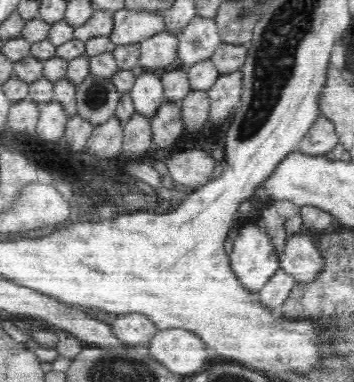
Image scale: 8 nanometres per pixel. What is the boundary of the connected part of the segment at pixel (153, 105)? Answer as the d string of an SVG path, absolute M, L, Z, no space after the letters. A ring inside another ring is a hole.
M144 70L140 76L137 76L130 96L135 111L149 118L166 102L161 78L153 71Z

